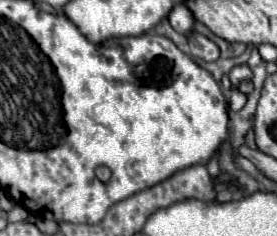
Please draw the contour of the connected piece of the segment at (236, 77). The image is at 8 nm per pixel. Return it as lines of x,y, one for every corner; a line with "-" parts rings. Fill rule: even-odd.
237,65
229,73
229,79
231,79
231,85
233,87
237,87
243,79
251,79
251,77
253,77
253,71
251,71
249,65

